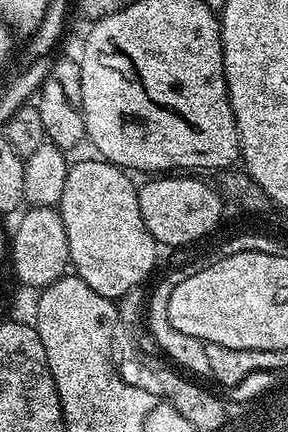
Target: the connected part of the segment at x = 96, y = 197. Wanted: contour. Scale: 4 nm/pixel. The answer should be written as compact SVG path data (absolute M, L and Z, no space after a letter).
M79 160L70 165L65 178L65 191L61 193L57 205L60 218L65 222L65 234L69 238L70 267L74 275L81 277L97 294L105 298L118 301L127 292L140 287L142 280L155 268L155 259L160 249L153 234L145 226L145 218L141 218L139 205L139 188L130 180L124 169L117 164L110 164L108 160Z

